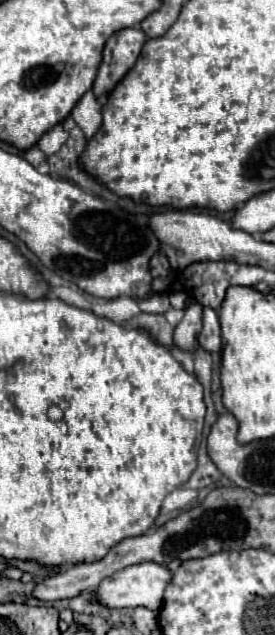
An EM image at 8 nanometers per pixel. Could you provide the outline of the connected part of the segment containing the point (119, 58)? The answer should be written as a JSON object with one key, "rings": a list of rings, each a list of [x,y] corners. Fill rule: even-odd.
{"rings":[[[124,28],[112,34],[104,46],[104,58],[98,70],[98,78],[94,82],[94,96],[108,96],[114,86],[128,74],[128,70],[138,60],[146,36],[140,28]]]}

